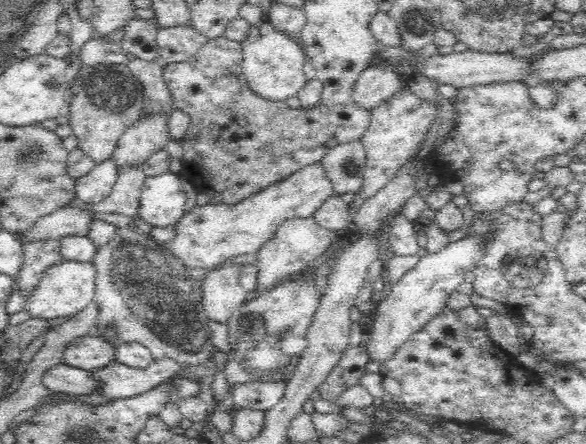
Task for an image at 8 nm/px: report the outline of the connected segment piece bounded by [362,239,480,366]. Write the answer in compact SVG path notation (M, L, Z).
M460 239L450 243L446 250L438 254L427 254L421 258L418 264L393 286L385 300L375 307L376 318L372 318L368 324L372 334L368 336L368 342L362 343L366 360L382 366L394 357L398 348L411 334L445 306L447 297L463 281L465 272L474 268L474 262L479 256L479 246L476 246L474 241Z

